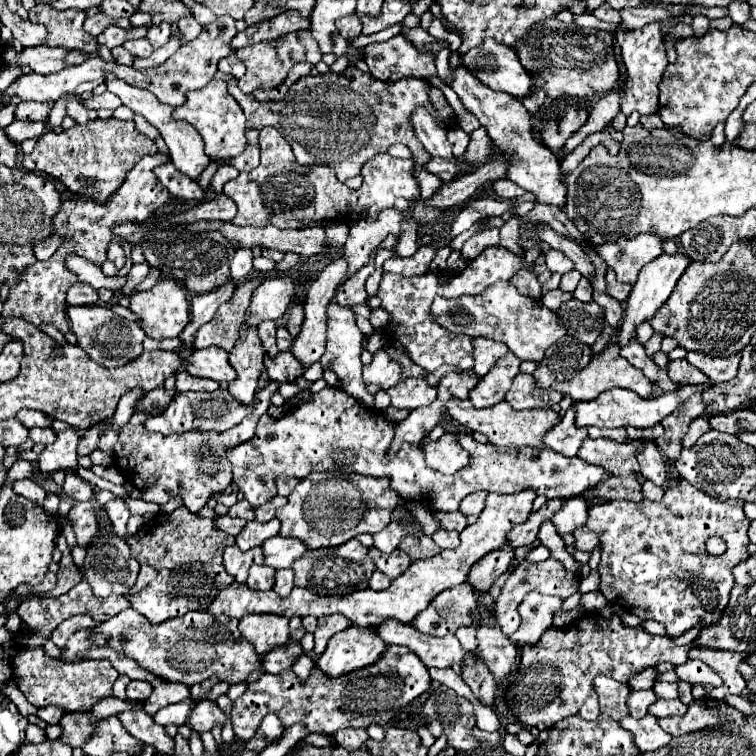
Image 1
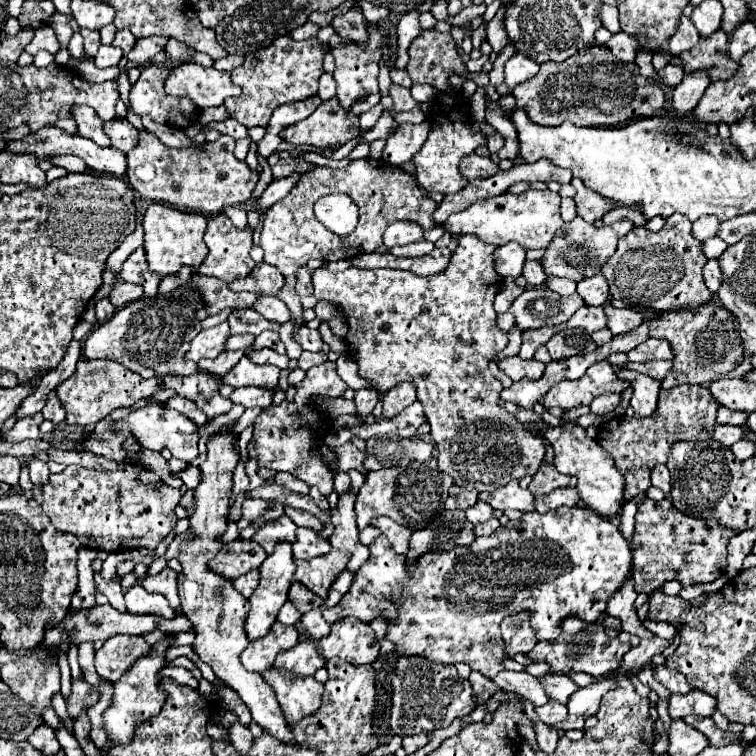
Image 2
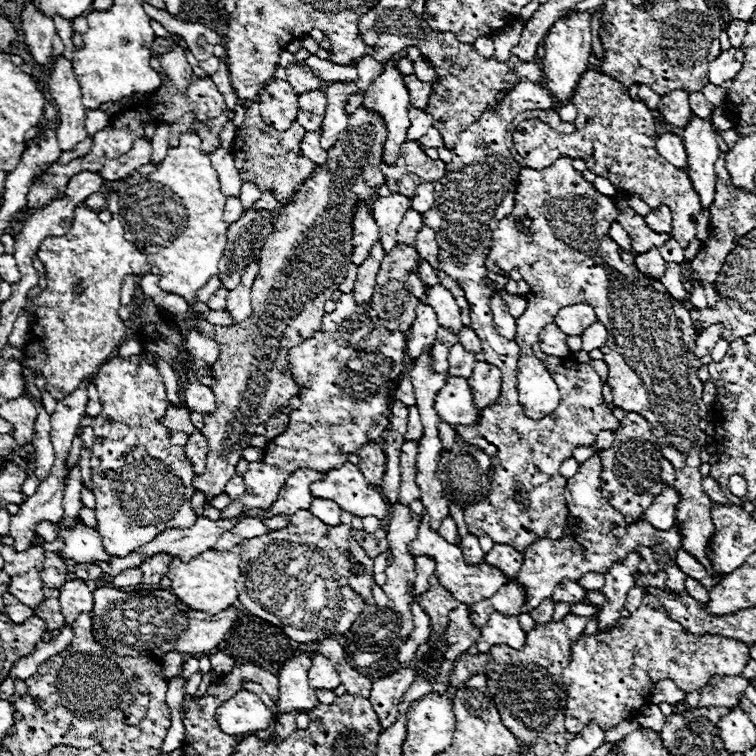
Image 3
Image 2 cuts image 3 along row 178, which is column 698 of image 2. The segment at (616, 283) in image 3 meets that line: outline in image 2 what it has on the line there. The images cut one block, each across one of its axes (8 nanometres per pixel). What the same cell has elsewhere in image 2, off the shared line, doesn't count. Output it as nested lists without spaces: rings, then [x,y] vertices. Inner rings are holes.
[[[642,498],[636,512],[632,552],[634,590],[652,594],[666,580],[678,580],[686,588],[722,578],[726,568],[726,544],[734,534],[736,530],[728,530],[720,526],[720,522],[680,514],[666,498],[662,502]]]

